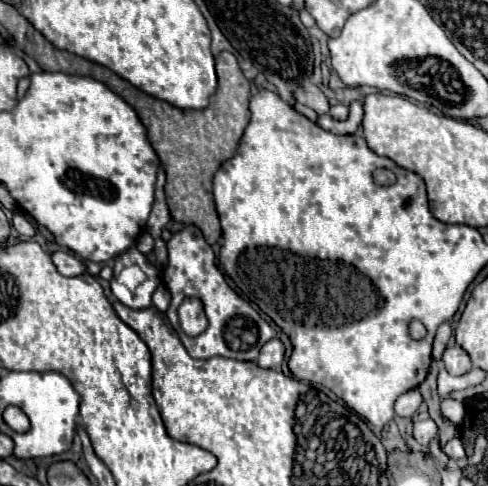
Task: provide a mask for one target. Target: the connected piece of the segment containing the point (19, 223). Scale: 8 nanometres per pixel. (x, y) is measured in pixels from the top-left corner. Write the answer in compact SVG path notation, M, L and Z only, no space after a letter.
M15 212L15 216L13 216L13 226L15 226L15 230L17 230L23 238L35 236L35 226L33 226L21 212Z

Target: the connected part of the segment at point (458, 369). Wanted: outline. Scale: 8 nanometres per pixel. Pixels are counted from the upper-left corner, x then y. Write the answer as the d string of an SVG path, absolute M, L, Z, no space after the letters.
M457 344L445 348L445 352L443 352L443 364L445 364L447 372L453 374L453 376L461 376L461 374L465 374L465 372L471 370L469 354L461 346L457 346Z

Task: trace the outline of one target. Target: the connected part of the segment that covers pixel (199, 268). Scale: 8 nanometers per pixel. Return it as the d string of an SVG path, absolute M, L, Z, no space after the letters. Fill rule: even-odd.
M193 224L185 226L183 230L175 232L173 238L167 242L169 250L169 264L163 270L163 284L171 292L171 306L167 310L167 318L175 332L179 334L185 350L191 358L213 358L213 356L225 356L235 360L255 360L259 356L261 346L275 336L275 330L259 316L259 312L245 302L229 284L225 282L225 276L219 272L215 264L215 252L205 242L201 230ZM185 298L199 298L203 302L209 326L203 334L193 338L193 344L189 344L189 336L181 332L179 320L177 320L177 308Z

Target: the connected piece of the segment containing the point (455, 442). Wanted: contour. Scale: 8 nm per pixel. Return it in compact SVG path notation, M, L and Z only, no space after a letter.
M453 438L453 440L449 440L449 442L445 444L443 452L445 452L449 458L453 458L453 460L465 458L465 448L463 448L463 444L461 444L461 440L459 440L459 438Z

